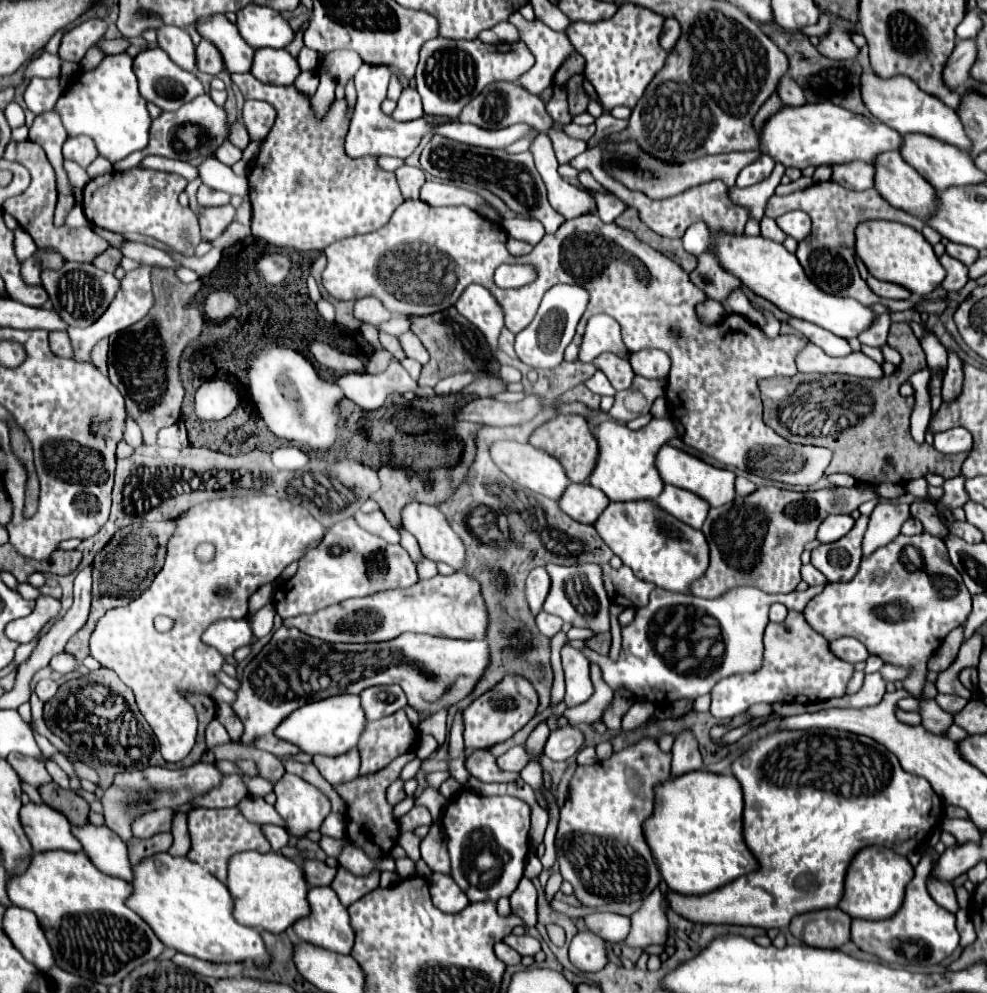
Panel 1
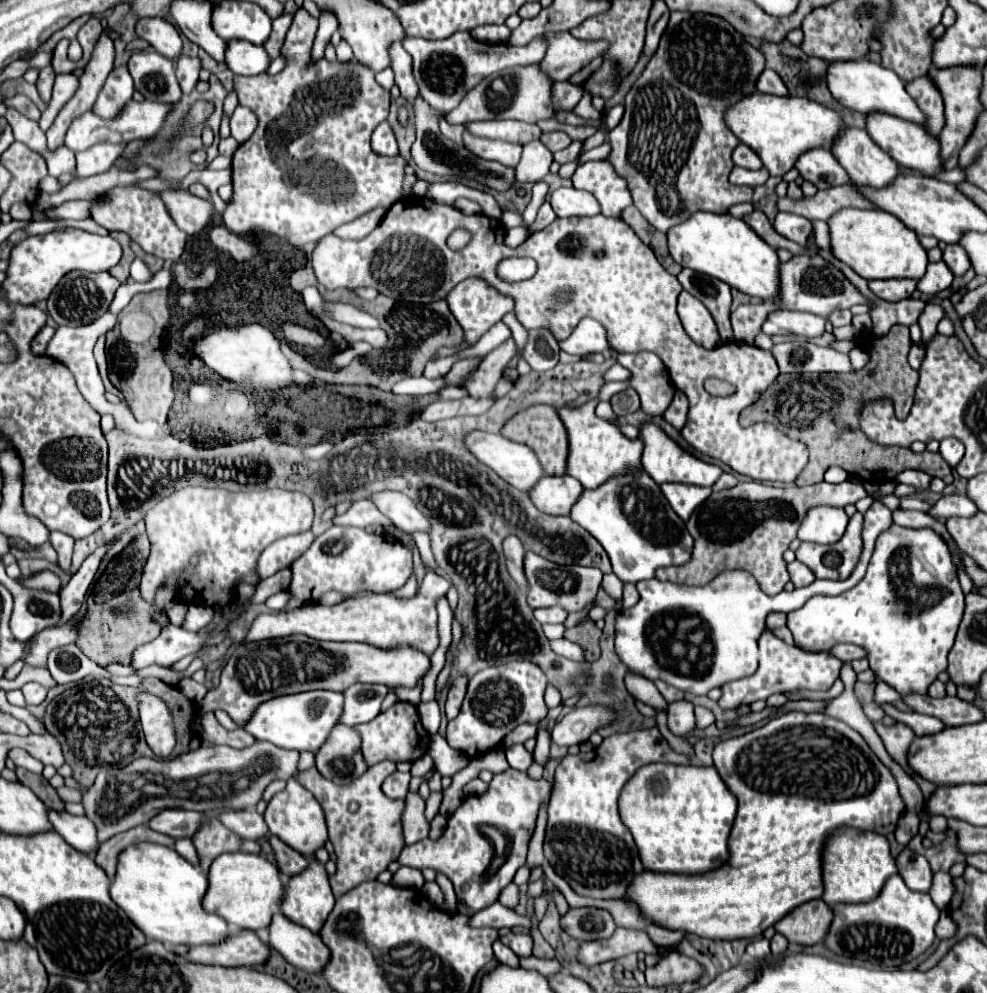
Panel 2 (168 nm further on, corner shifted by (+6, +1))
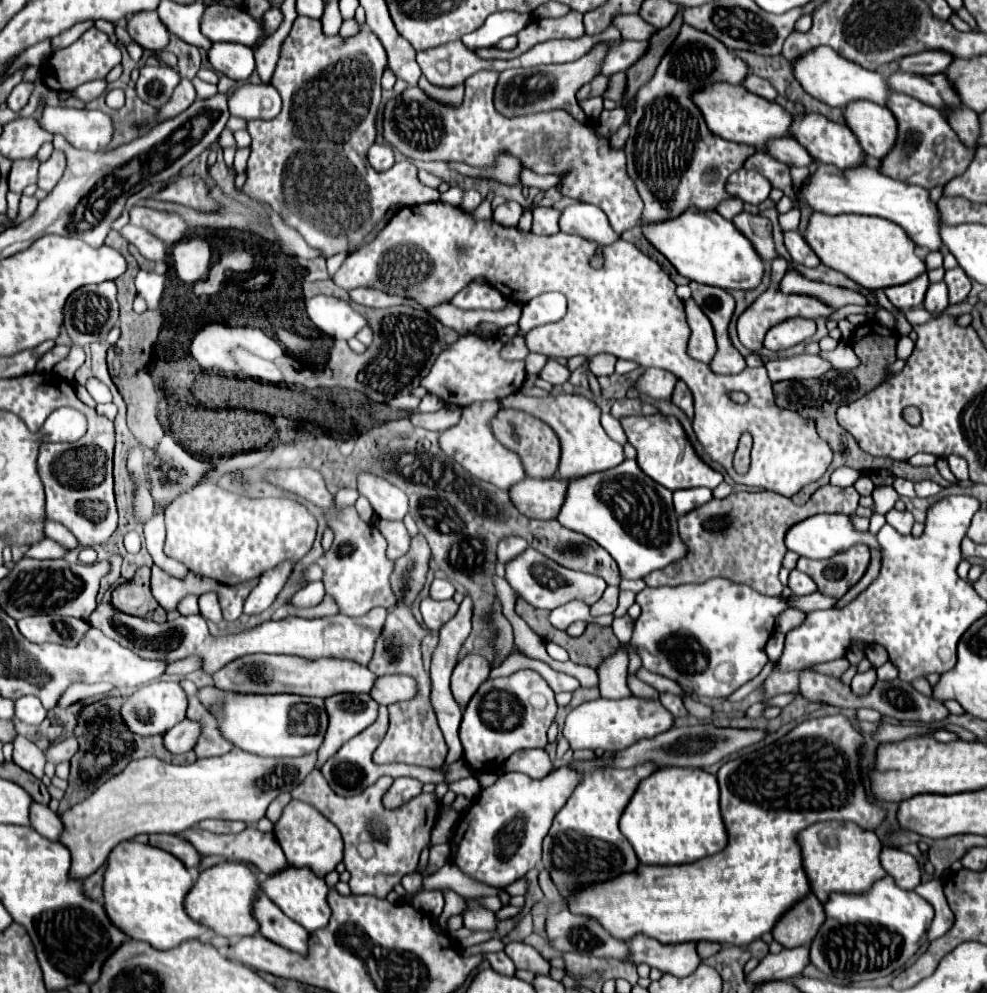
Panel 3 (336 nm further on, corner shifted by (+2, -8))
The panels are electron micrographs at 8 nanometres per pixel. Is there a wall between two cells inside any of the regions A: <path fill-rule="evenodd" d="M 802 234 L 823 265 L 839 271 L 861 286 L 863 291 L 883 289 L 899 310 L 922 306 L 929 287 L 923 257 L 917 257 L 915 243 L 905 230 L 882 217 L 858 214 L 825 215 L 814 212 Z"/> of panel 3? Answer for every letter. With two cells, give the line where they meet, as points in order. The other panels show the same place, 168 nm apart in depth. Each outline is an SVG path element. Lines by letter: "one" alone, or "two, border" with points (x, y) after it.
A: two, border (926, 271), (902, 284), (887, 286), (884, 290)

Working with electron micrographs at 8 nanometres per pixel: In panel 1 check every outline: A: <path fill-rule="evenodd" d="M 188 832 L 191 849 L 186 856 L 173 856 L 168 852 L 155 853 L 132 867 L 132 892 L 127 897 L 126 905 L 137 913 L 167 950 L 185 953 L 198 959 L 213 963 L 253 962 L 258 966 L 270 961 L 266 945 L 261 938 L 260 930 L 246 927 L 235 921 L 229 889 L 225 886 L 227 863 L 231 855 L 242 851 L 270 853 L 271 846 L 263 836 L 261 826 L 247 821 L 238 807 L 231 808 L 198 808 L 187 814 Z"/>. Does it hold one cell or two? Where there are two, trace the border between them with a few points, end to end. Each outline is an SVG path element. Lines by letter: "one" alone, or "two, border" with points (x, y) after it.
A: two, border (185, 856), (200, 864), (224, 882)

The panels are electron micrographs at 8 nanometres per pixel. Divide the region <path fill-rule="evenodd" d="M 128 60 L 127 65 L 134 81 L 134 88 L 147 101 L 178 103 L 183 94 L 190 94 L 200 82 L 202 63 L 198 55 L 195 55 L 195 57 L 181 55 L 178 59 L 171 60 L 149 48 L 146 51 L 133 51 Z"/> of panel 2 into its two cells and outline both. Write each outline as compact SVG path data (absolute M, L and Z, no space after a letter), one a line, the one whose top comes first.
M152 48L133 51L128 60L134 88L145 100L162 103L178 103L181 100L183 94L176 75L175 60L165 58Z
M181 55L175 61L176 75L181 85L182 94L190 94L200 82L201 60L198 55L195 57Z

